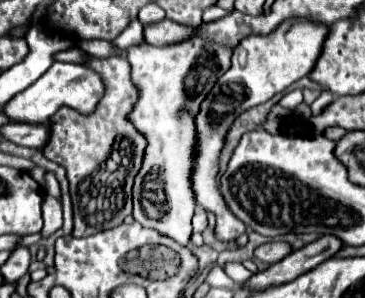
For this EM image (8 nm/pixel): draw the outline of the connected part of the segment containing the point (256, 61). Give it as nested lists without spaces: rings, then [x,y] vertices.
[[[304,18],[286,20],[280,24],[272,34],[268,36],[246,36],[242,42],[234,48],[232,56],[232,68],[218,78],[210,94],[204,98],[200,112],[194,118],[196,130],[198,130],[198,156],[194,160],[194,176],[192,190],[196,204],[204,208],[206,212],[212,212],[216,216],[216,236],[220,240],[236,240],[240,234],[246,232],[244,222],[240,222],[226,206],[220,184],[216,180],[218,176],[218,162],[220,162],[220,150],[224,148],[226,134],[232,126],[232,122],[246,110],[268,102],[276,94],[284,92],[288,86],[298,82],[300,78],[308,76],[314,62],[318,60],[318,54],[322,50],[322,42],[328,34],[328,26],[308,22]]]

